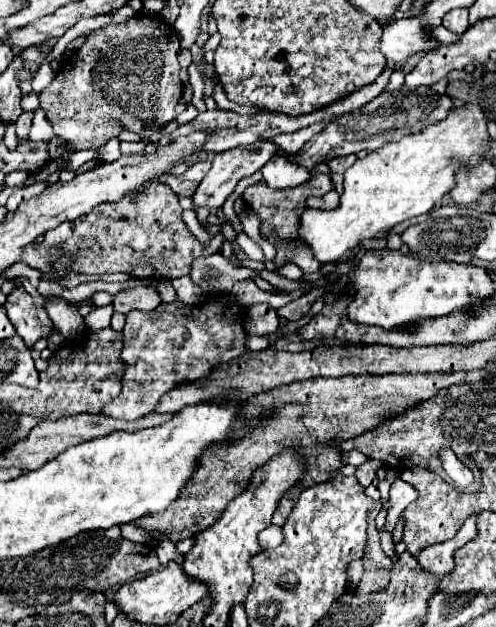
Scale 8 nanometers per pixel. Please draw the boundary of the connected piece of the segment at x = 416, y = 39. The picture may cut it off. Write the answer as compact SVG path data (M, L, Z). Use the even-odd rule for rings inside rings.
M418 17L396 19L384 27L384 37L380 51L384 57L398 65L416 53L428 53L440 49L440 41L434 35L428 35Z

